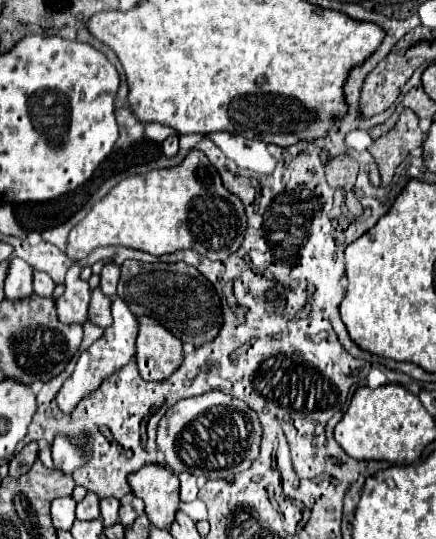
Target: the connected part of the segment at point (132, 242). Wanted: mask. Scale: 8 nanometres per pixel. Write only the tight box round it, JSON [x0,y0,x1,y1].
[66,149,244,261]

